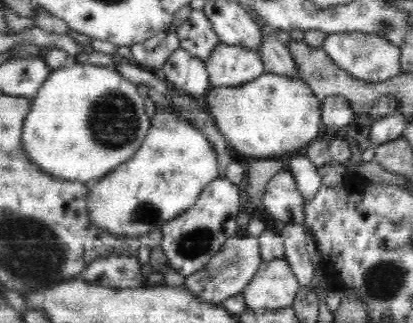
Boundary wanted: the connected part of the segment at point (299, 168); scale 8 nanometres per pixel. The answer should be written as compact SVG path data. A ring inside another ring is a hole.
M303 155L303 157L293 157L287 169L293 174L297 189L305 202L311 202L322 186L319 167L309 157Z

